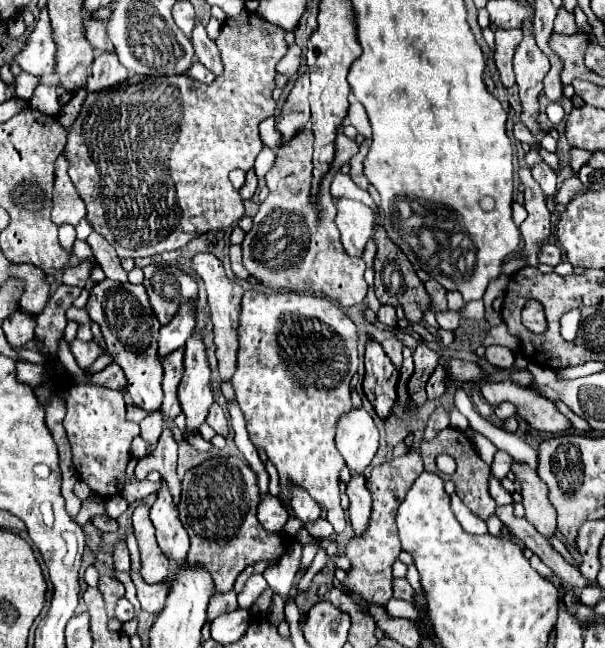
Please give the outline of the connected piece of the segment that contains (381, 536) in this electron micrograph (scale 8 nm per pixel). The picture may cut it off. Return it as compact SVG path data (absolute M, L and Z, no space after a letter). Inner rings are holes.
M407 452L401 458L393 458L381 466L375 466L371 470L371 476L367 478L367 490L373 496L373 512L371 512L371 528L367 528L367 536L363 540L353 538L347 544L347 558L351 560L351 572L347 572L345 586L353 590L353 598L361 602L365 608L369 602L375 602L379 606L387 604L387 600L393 598L393 576L391 568L401 552L401 544L397 538L397 526L395 526L395 514L399 504L405 500L407 488L411 488L415 476L423 472L423 460L419 452Z

